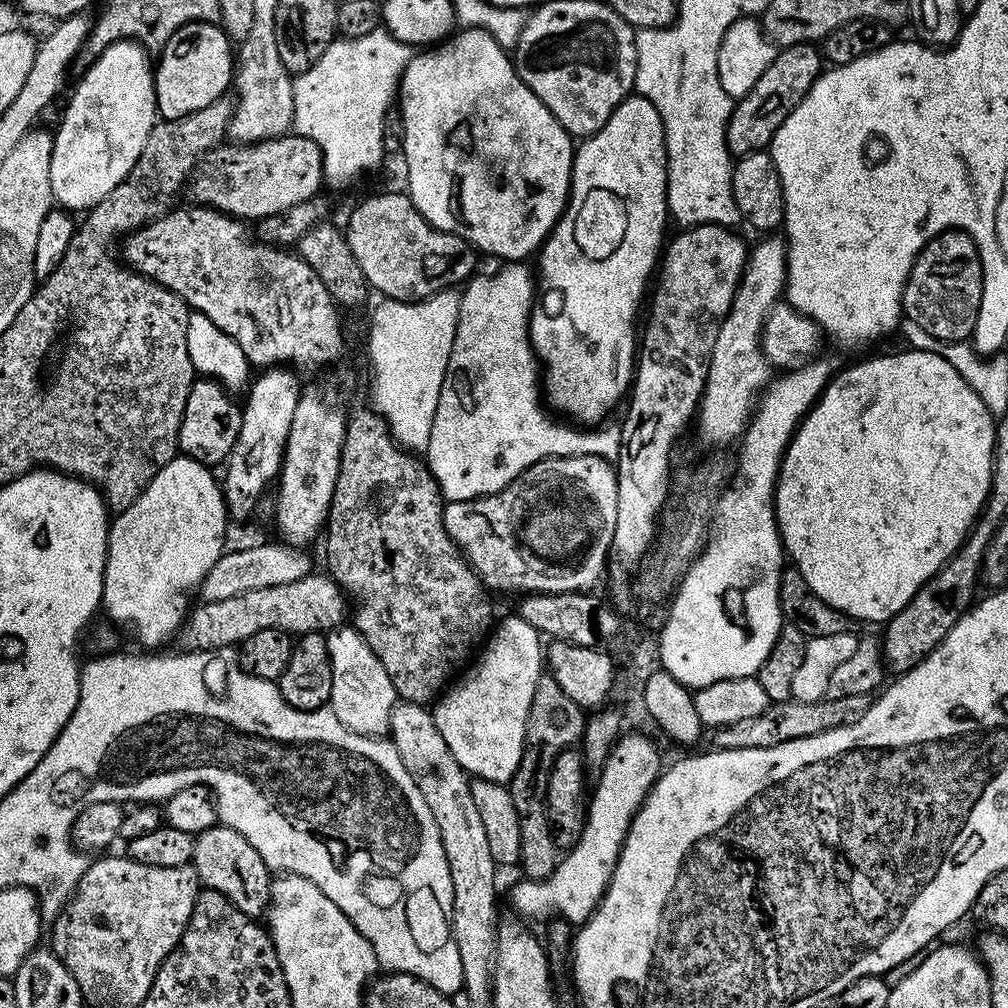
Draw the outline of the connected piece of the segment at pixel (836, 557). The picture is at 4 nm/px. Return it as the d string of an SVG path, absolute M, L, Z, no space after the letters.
M903 351L896 352L893 356L876 356L873 360L864 360L845 372L837 371L828 381L823 394L817 398L816 404L800 421L784 452L780 474L776 477L776 524L780 527L780 539L785 553L800 571L802 578L810 582L810 590L814 590L818 598L830 602L830 606L842 610L857 622L887 622L908 605L910 598L914 598L921 586L960 548L968 531L980 517L992 485L992 455L996 445L997 426L992 411L986 406L986 402L982 402L982 398L978 398L978 394L974 394L974 390L970 390L958 370L954 370L954 366L946 362L946 358L933 352Z

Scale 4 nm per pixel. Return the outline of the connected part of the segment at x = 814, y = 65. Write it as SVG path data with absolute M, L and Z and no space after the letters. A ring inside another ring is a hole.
M801 42L789 48L780 48L774 62L766 66L762 78L754 82L754 90L750 94L739 97L732 105L732 113L726 126L726 146L733 157L763 152L769 147L782 122L806 98L806 94L814 86L814 82L822 74L826 61L821 49L807 42Z

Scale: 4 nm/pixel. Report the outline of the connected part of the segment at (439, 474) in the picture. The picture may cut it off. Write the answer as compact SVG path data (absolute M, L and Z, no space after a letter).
M504 262L499 266L501 268L489 276L476 274L467 281L468 293L465 291L460 297L454 346L450 350L442 394L438 394L438 410L434 410L426 463L445 501L473 500L500 492L527 468L534 466L534 462L548 460L551 456L600 456L612 462L620 455L620 434L615 427L600 426L595 430L585 430L561 422L546 411L542 403L542 388L538 383L538 361L528 338L528 320L532 317L538 284L533 269L531 272L527 263Z

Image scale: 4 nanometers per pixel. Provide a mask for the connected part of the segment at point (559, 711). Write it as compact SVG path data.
M550 674L540 675L538 686L534 686L530 714L526 718L522 758L518 762L518 770L507 785L510 798L514 798L514 810L518 810L518 826L522 830L522 850L518 868L528 875L529 881L547 880L562 859L554 842L548 807L544 805L544 799L554 758L558 758L562 750L579 745L584 733L585 719L585 709L580 708L578 702L574 702L574 698L569 698Z

